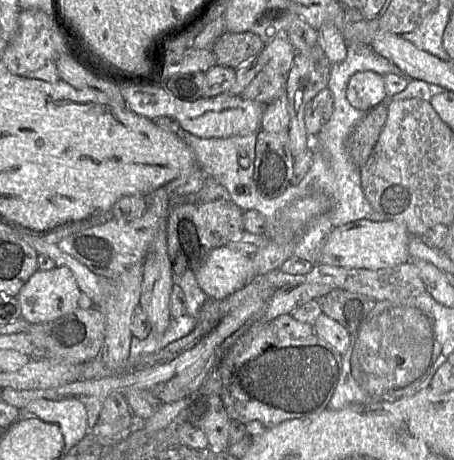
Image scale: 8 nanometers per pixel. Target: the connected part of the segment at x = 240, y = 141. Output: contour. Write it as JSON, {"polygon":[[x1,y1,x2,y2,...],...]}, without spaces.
{"polygon":[[182,128,178,132,192,150,199,167,212,177,230,177,237,172,238,162,243,157,247,157,253,165,258,133,228,138,201,138]]}

